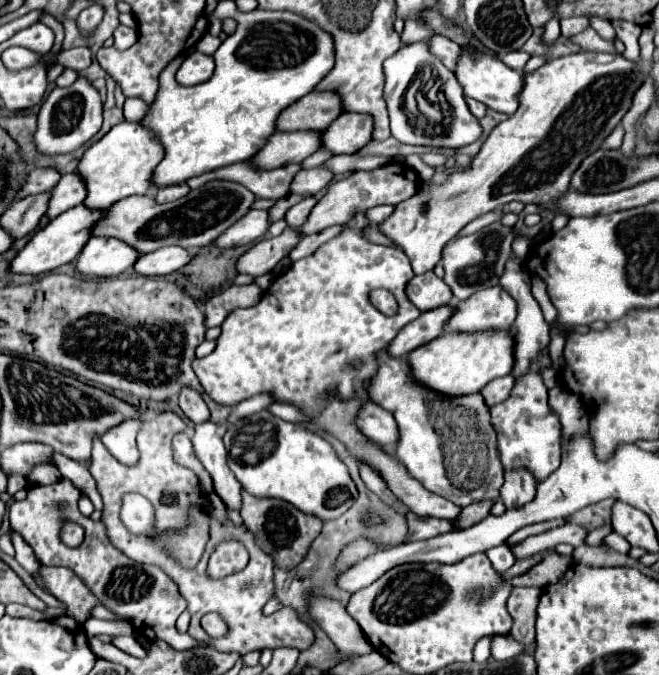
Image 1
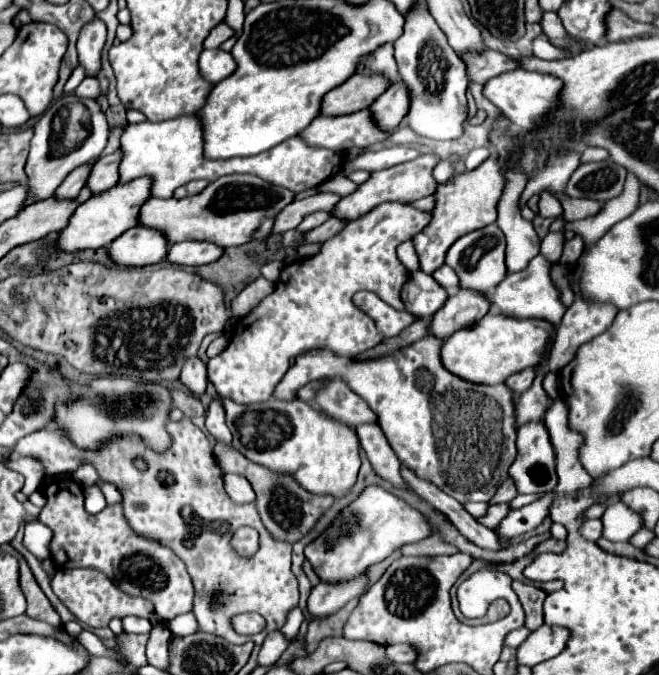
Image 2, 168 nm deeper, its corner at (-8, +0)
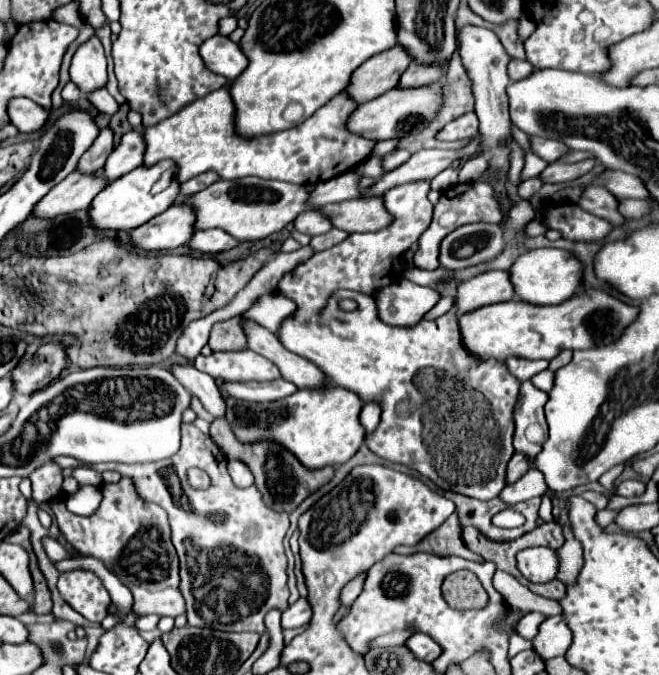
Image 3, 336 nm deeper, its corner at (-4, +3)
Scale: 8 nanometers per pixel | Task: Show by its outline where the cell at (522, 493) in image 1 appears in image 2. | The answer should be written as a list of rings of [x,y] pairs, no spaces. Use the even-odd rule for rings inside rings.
[[[544,418],[536,420],[536,422],[528,422],[522,424],[518,428],[518,456],[510,468],[510,476],[516,480],[518,492],[520,494],[536,494],[536,492],[550,492],[556,488],[558,484],[558,476],[556,476],[556,454],[552,450],[552,442],[550,442],[550,434],[544,426]]]

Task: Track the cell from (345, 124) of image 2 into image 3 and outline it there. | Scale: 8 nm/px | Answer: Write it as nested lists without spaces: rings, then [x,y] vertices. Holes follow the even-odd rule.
[[[426,85],[420,89],[392,89],[372,101],[358,105],[348,117],[346,129],[372,141],[406,137],[410,133],[422,131],[432,121],[440,103],[442,103],[442,85]]]

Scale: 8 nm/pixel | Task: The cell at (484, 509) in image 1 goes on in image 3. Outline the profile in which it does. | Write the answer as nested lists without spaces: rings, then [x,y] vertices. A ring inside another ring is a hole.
[[[514,453],[510,463],[508,463],[508,469],[506,469],[506,485],[516,483],[528,469],[530,469],[528,459],[524,455],[520,455],[520,453]]]

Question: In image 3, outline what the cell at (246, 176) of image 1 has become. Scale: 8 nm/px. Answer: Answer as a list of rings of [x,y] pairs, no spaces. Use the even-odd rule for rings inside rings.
[[[226,85],[198,99],[196,103],[186,105],[186,109],[180,109],[180,113],[174,113],[152,127],[142,127],[140,133],[144,135],[146,143],[144,165],[150,167],[162,159],[172,159],[178,167],[174,177],[180,183],[204,171],[216,171],[222,179],[256,175],[260,179],[316,185],[318,181],[328,181],[350,171],[370,155],[374,141],[348,133],[344,127],[354,109],[356,103],[346,97],[346,93],[340,93],[298,127],[248,141],[234,133],[234,103]]]

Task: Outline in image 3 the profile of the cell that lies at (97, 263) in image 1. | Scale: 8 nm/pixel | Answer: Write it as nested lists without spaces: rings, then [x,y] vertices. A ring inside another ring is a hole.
[[[172,205],[148,223],[130,231],[132,245],[144,251],[168,251],[184,245],[194,229],[194,215],[186,205]]]

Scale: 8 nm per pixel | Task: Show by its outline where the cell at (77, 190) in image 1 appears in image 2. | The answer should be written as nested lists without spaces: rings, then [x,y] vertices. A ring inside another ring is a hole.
[[[120,148],[110,156],[98,158],[96,166],[92,168],[92,176],[88,178],[88,184],[90,184],[94,194],[104,192],[104,190],[112,188],[114,184],[118,184],[118,180],[120,180],[120,172],[118,172],[120,160],[122,160],[122,150]]]

